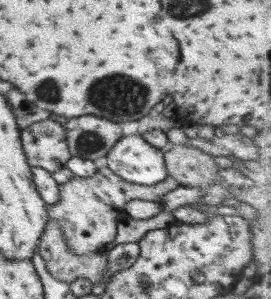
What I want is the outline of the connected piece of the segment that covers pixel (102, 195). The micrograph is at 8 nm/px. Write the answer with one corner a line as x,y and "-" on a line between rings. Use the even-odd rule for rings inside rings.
100,167
92,177
73,176
66,183
60,184
60,199
54,205
47,205
49,220
59,224
65,245
75,255
94,254
117,236
120,213
124,205
132,199
159,201
159,197
176,189
178,183
168,176
154,185
143,186
130,183
114,174
108,167

